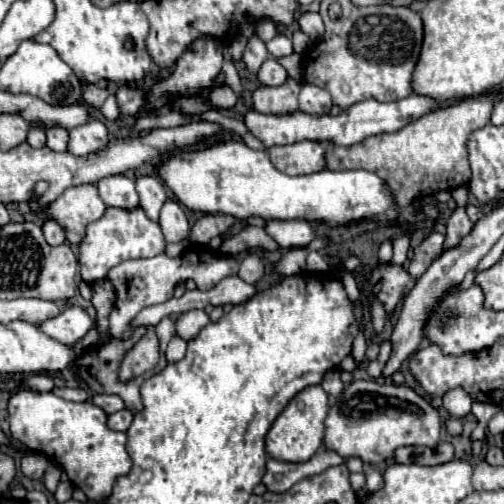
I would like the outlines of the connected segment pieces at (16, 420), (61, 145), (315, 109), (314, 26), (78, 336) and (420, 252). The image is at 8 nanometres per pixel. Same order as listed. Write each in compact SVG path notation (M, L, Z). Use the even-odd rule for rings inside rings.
M20 389L8 399L10 433L24 447L44 453L56 461L70 477L74 487L80 487L90 501L110 497L118 477L132 469L132 459L126 453L126 433L106 427L106 413L92 401L74 403L56 397L54 393L36 393Z
M46 129L46 145L52 151L66 151L68 145L68 131L66 129Z
M302 83L300 91L300 111L308 115L326 115L332 109L330 95L310 83Z
M304 13L300 17L300 29L312 39L312 41L320 41L324 35L324 21L320 17L320 13Z
M68 307L58 317L48 319L40 325L40 329L44 329L44 333L48 333L52 339L64 341L68 345L82 341L92 327L94 319L82 307Z
M430 233L428 237L424 237L424 241L416 245L414 257L410 259L410 265L408 265L408 271L412 273L412 277L420 277L424 269L428 269L428 265L442 253L442 247L444 247L444 235Z

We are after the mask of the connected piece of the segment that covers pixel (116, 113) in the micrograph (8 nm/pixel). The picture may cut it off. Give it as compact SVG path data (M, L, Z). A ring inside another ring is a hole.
M110 94L102 107L100 108L103 116L110 121L115 121L120 116L120 110L117 105L116 98L113 94Z

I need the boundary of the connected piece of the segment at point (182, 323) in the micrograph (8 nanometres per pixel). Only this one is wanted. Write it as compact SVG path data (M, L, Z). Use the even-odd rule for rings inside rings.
M204 309L186 311L186 313L182 313L182 315L178 317L178 321L176 321L178 337L184 339L184 341L190 341L190 339L194 339L194 337L200 333L200 329L202 329L204 325L208 325L208 323L210 323L210 317L208 317L208 313L206 313Z

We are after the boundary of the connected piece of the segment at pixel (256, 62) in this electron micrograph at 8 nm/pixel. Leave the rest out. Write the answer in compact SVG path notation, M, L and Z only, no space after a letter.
M254 35L248 45L246 45L246 51L244 51L244 63L246 67L252 71L252 73L258 73L260 65L268 59L268 51L266 51L266 45Z

